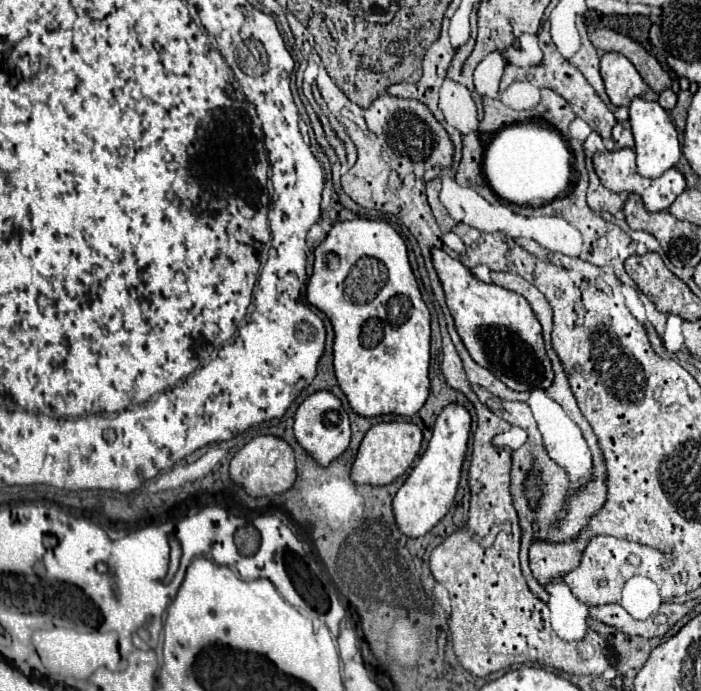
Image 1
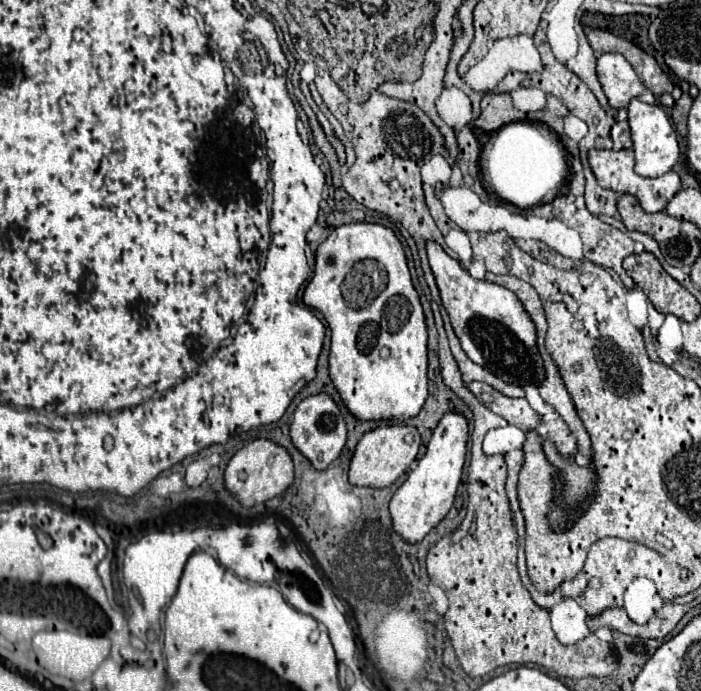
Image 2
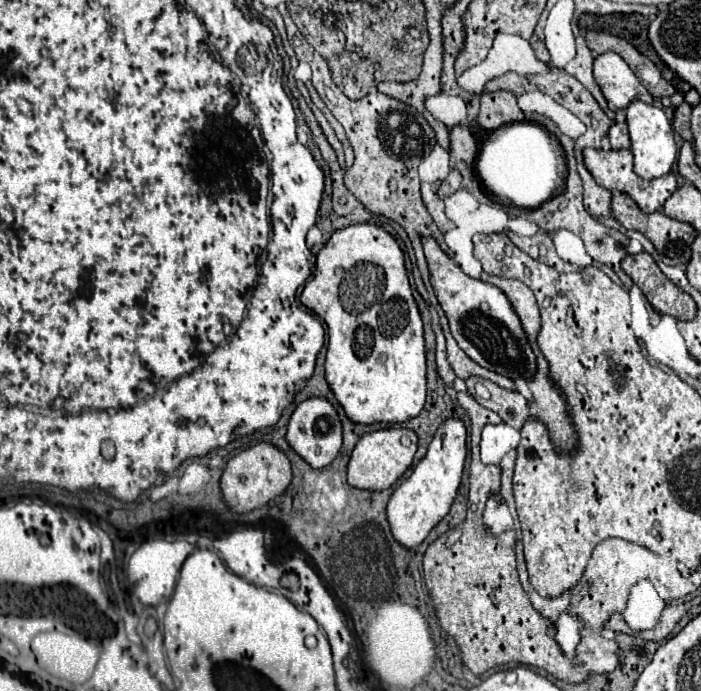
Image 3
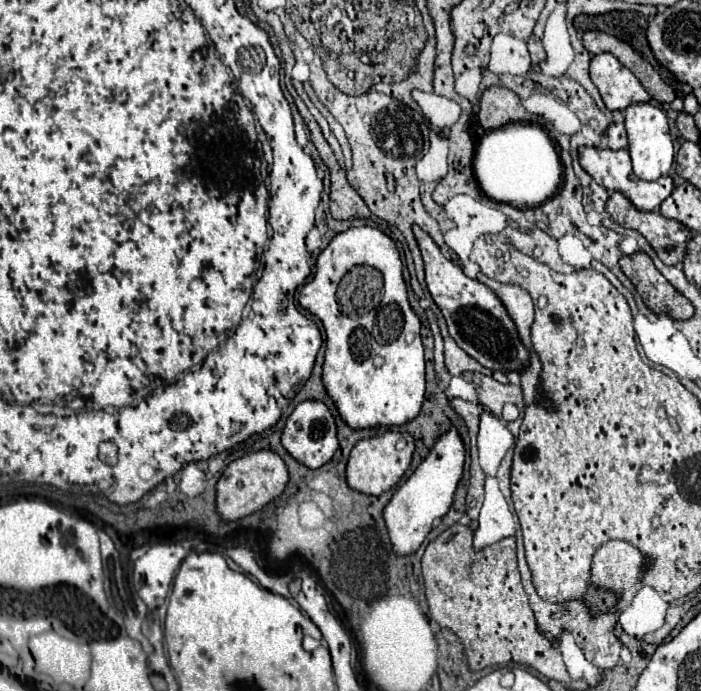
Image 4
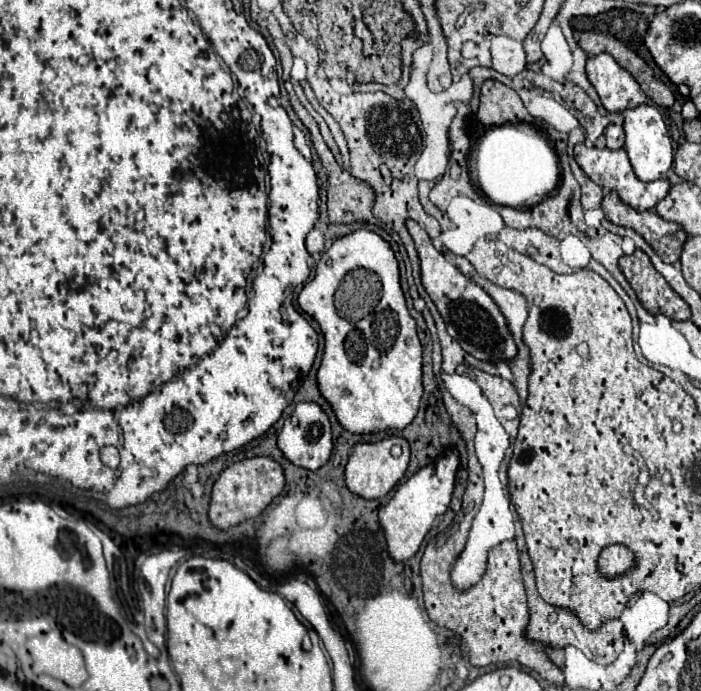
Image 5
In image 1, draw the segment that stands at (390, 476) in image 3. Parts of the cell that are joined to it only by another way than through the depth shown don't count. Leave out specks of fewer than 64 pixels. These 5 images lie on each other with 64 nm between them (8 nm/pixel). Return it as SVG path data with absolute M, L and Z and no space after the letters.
M398 420L380 422L366 432L358 448L356 460L352 464L352 480L356 484L372 484L372 486L390 484L410 468L410 464L420 452L420 446L422 446L420 426L412 422L398 422Z

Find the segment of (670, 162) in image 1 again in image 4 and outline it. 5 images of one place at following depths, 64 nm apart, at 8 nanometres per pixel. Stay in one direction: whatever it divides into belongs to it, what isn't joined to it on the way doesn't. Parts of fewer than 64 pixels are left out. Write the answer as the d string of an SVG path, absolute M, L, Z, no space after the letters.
M648 102L630 104L626 110L626 132L628 132L628 150L634 164L634 174L642 180L656 180L666 176L674 162L674 142L670 136L670 126L666 114Z

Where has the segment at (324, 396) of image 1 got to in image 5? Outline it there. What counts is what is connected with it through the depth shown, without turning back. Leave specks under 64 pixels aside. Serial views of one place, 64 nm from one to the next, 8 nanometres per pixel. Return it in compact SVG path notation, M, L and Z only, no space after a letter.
M316 402L296 404L294 412L286 418L286 422L278 434L278 448L284 452L284 456L292 464L302 466L306 470L318 470L320 466L324 466L334 450L334 442L332 442L330 420L328 420L326 412L322 410L322 406Z

